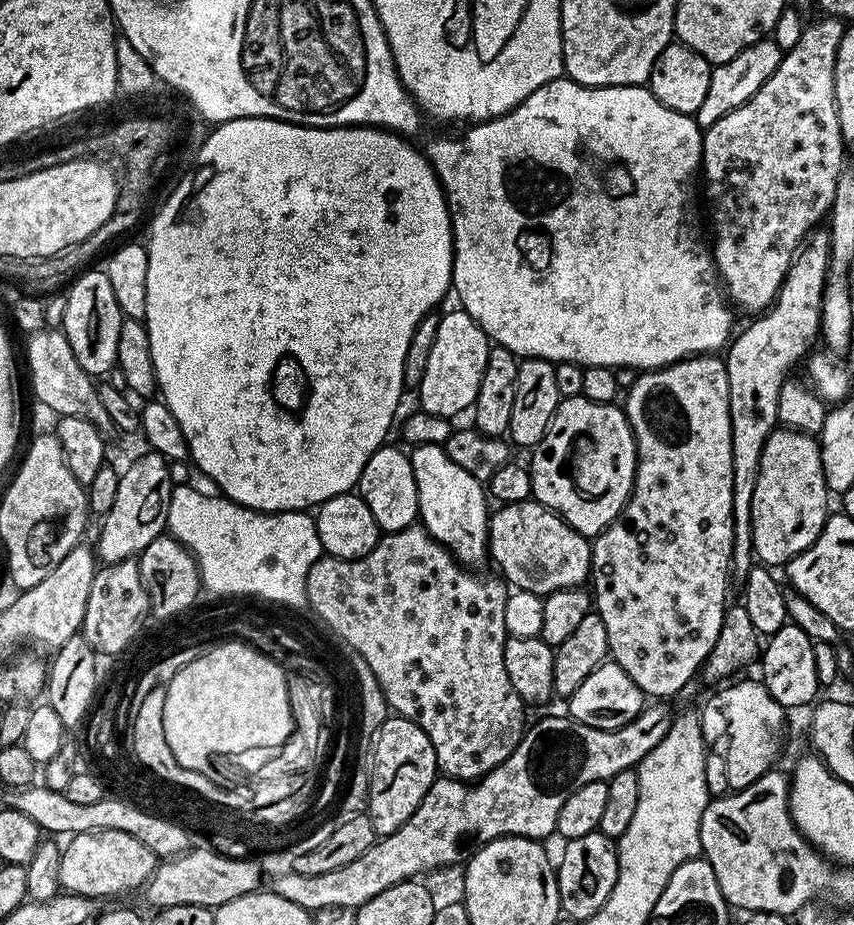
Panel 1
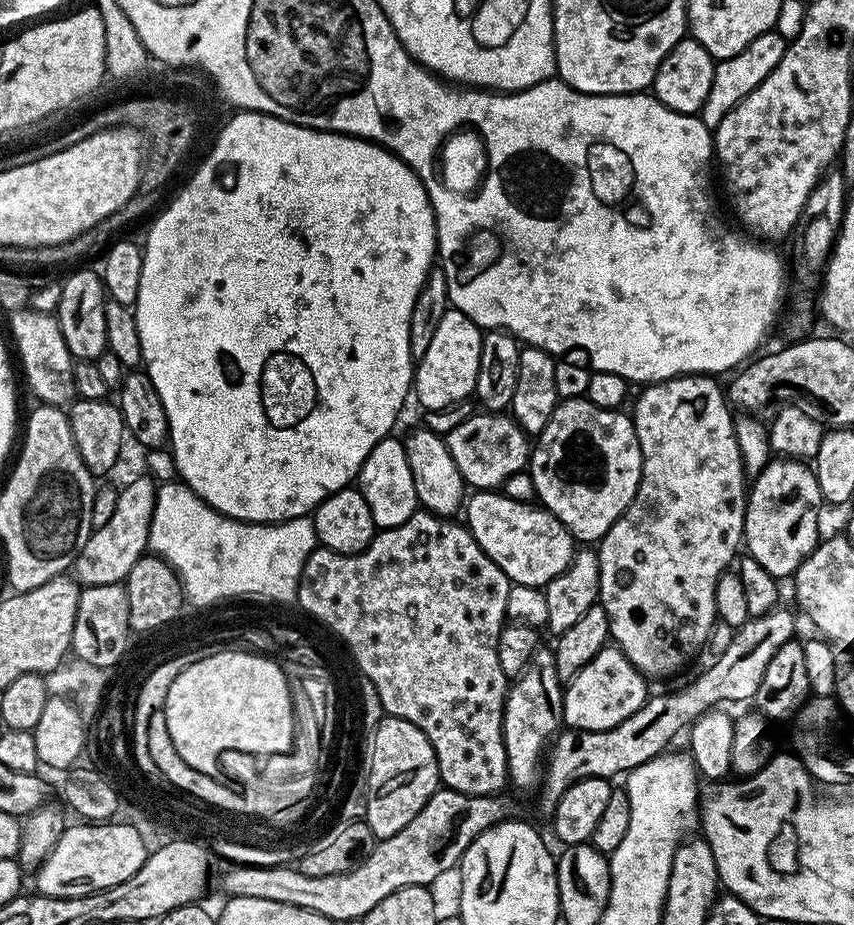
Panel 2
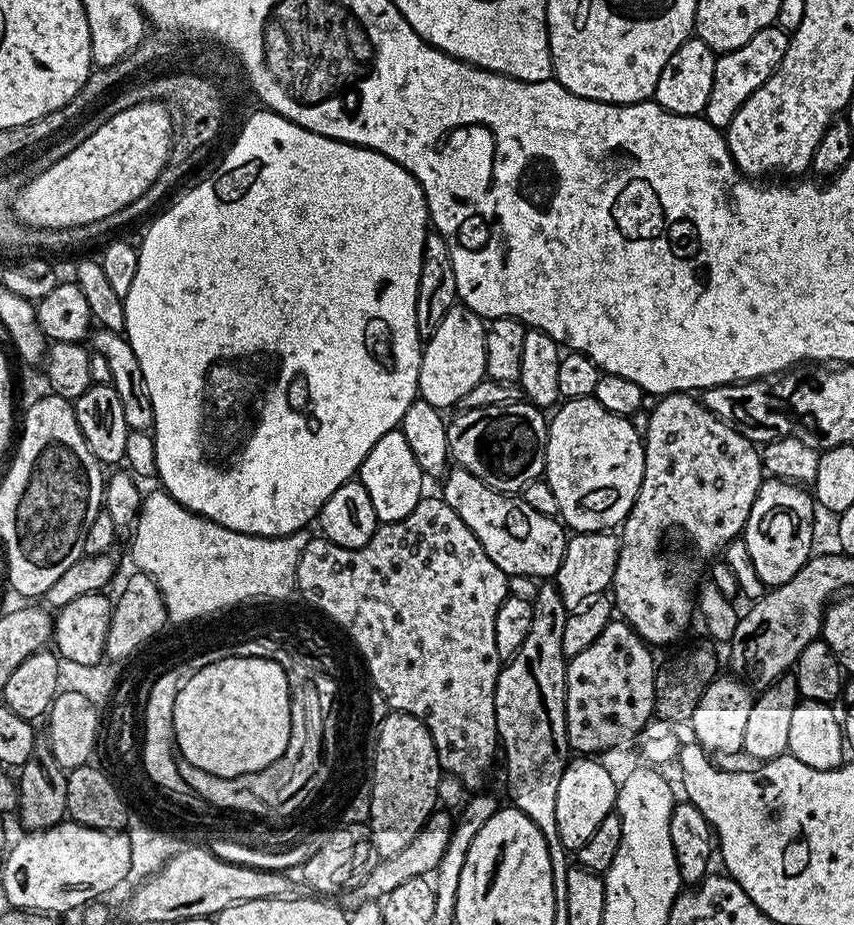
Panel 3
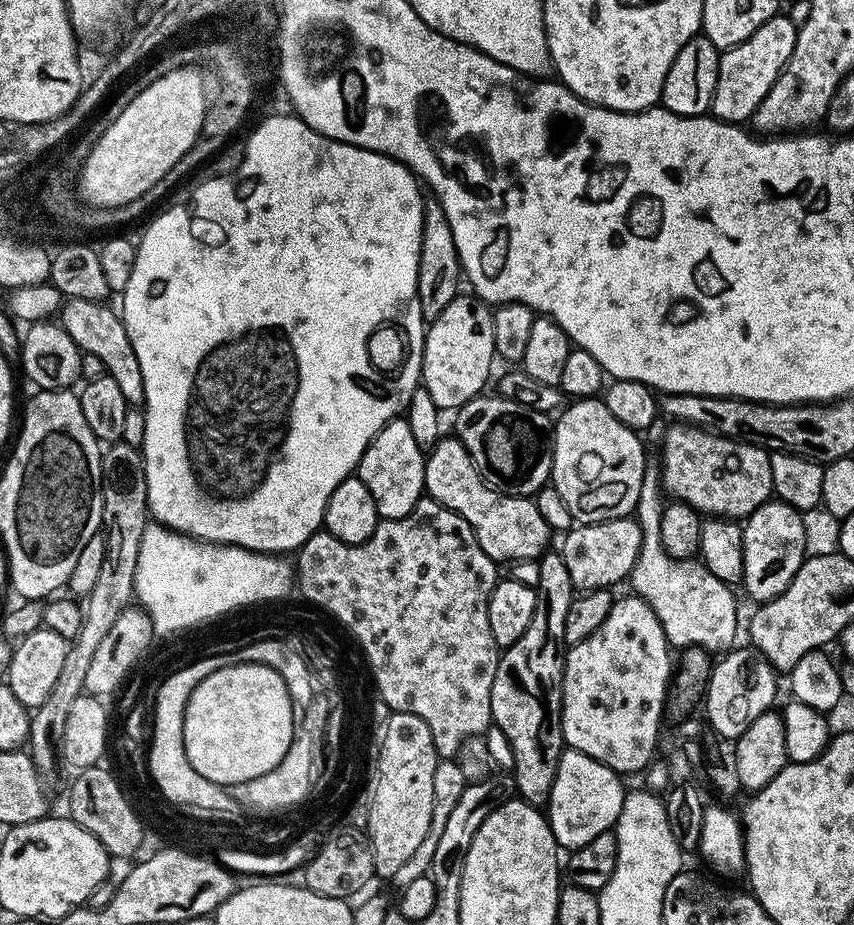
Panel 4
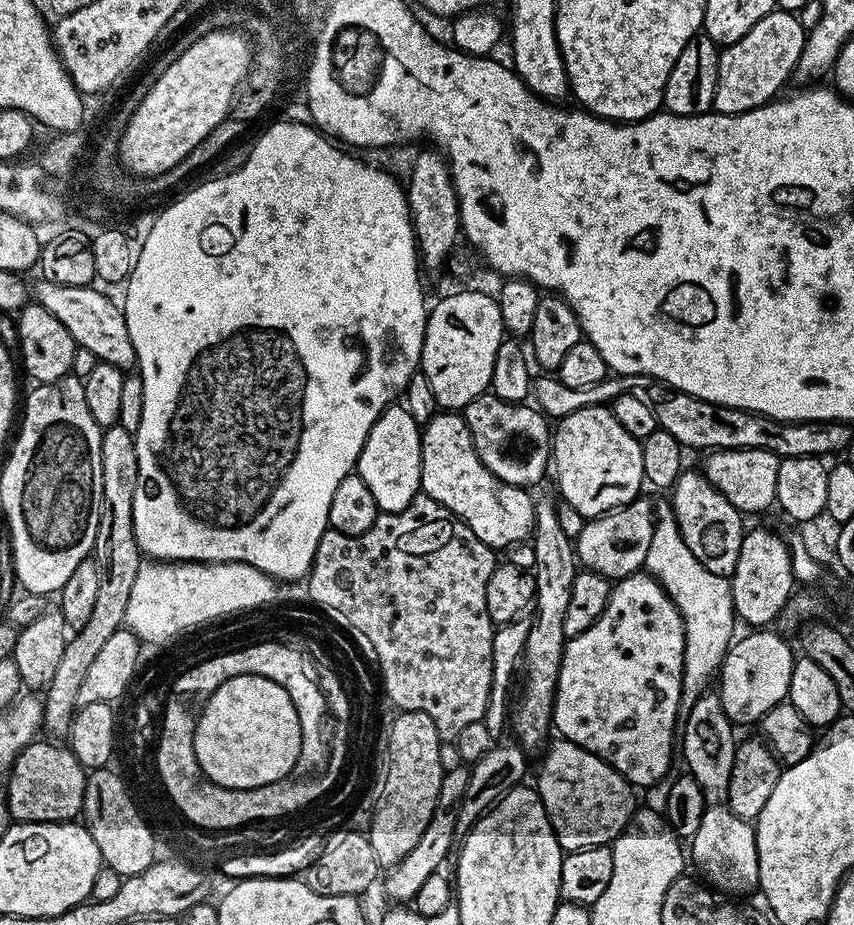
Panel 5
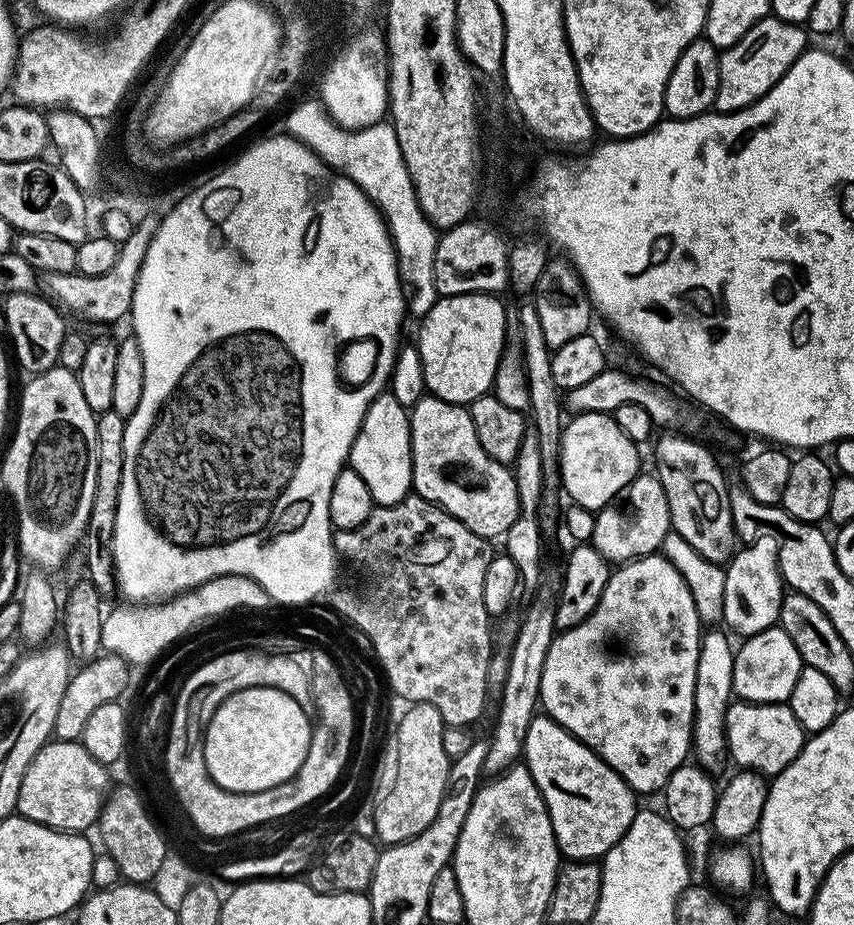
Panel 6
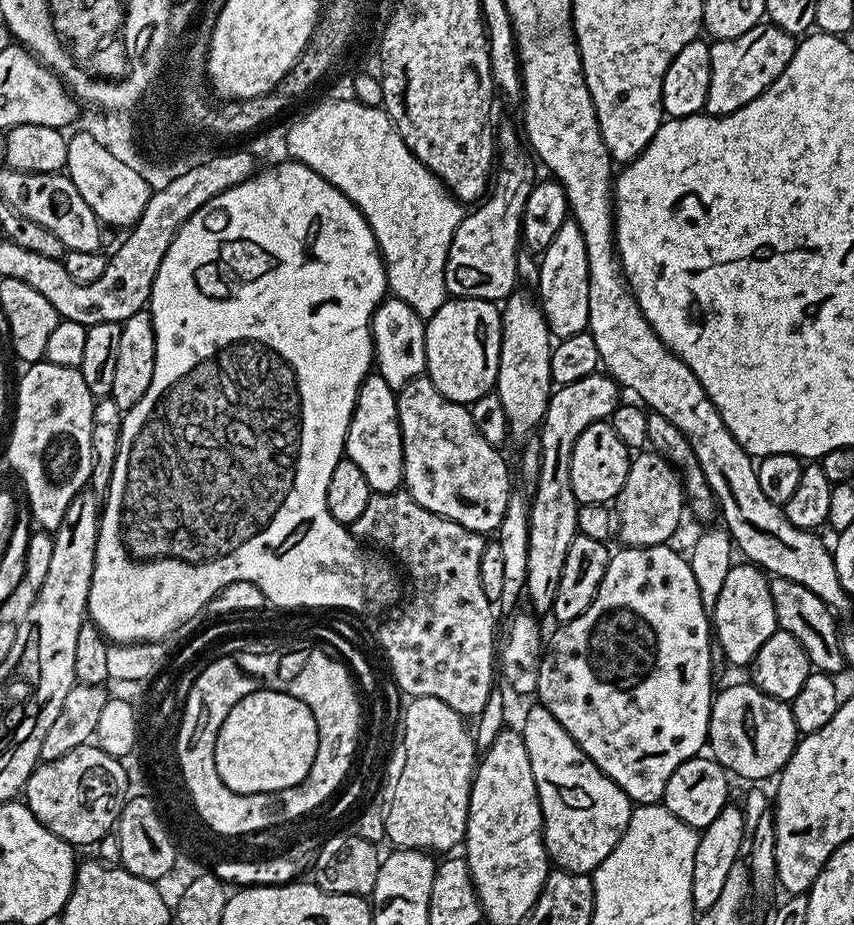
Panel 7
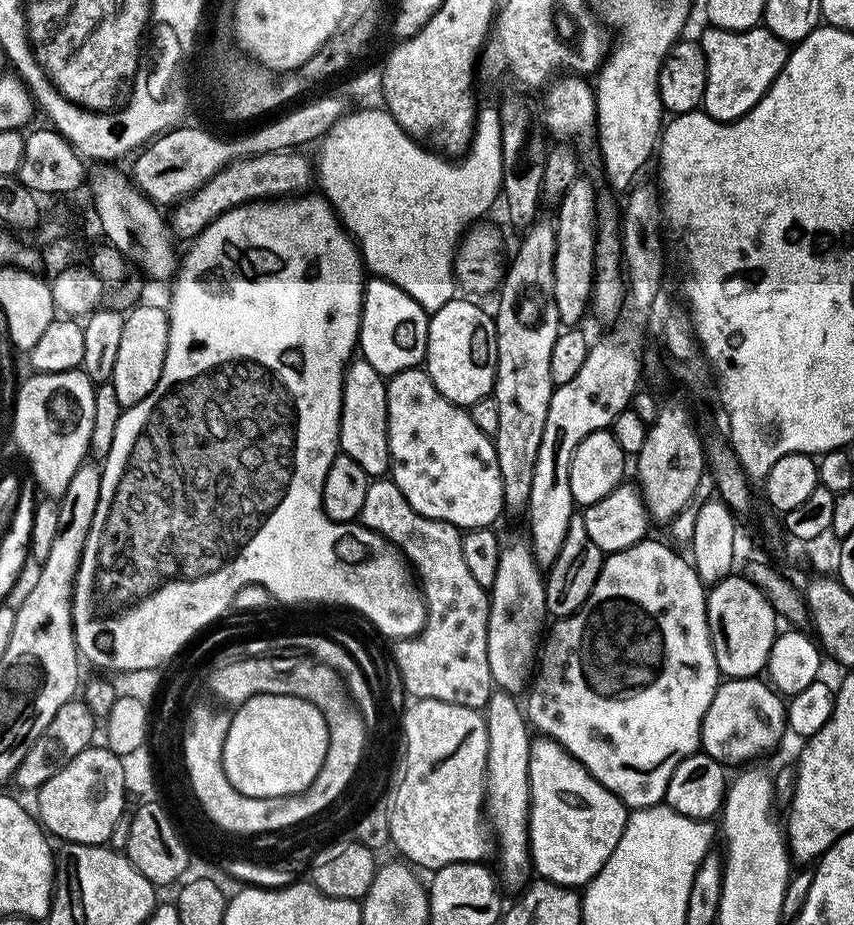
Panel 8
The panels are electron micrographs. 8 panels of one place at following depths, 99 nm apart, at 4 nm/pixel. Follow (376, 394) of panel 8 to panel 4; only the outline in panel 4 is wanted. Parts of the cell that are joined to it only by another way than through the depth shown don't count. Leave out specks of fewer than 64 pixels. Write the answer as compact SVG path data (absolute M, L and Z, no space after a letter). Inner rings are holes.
M404 418L392 420L369 442L360 459L358 475L370 494L374 494L374 502L383 519L397 520L416 508L416 504L425 495L425 459L425 449L414 442L414 434L410 434L410 426Z

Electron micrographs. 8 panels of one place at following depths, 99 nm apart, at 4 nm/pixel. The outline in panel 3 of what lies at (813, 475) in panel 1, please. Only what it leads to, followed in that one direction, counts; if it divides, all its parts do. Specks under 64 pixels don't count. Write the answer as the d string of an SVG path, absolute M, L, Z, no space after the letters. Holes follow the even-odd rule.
M768 478L760 485L754 506L750 506L750 518L746 518L742 538L746 542L746 550L750 550L754 570L758 570L758 578L762 578L768 588L777 588L780 584L790 582L790 578L794 578L794 574L798 574L798 570L802 570L804 563L813 555L812 508L814 509L813 497L799 484Z

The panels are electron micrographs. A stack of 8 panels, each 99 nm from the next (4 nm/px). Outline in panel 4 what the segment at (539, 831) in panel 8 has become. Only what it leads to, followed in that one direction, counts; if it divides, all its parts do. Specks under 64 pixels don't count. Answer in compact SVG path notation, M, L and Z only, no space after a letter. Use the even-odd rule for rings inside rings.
M566 750L560 755L554 786L548 795L546 815L561 849L581 848L586 842L598 838L598 834L615 829L626 795L626 787L620 780L623 779L613 768L586 754Z

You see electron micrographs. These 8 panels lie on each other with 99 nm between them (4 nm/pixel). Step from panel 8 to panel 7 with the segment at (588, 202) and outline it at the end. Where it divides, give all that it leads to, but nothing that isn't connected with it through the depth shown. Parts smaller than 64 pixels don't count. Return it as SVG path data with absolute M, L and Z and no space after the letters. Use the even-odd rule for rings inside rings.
M568 218L559 227L553 241L546 246L539 257L540 283L538 305L544 313L548 330L557 341L570 338L574 334L585 331L590 318L590 282L588 281L588 259L586 258L586 242L576 221Z

